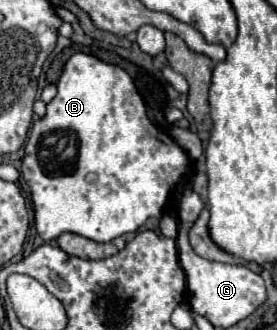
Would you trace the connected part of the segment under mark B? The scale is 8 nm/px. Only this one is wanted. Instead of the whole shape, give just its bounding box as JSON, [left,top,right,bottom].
[21,53,189,243]

